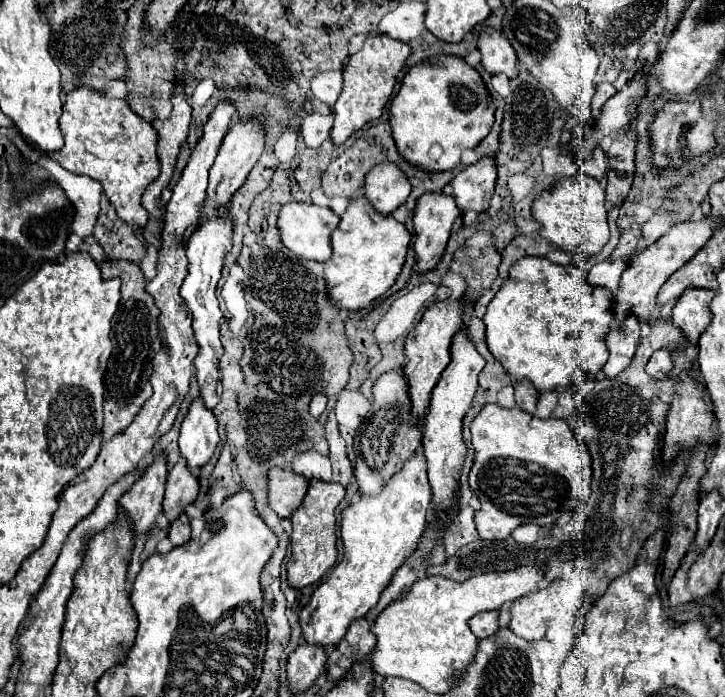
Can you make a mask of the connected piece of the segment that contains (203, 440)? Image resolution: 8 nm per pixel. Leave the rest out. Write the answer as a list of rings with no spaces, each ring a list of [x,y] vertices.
[[[196,397],[188,409],[188,415],[180,427],[180,453],[188,461],[190,469],[200,469],[216,451],[218,445],[218,421],[212,411]]]

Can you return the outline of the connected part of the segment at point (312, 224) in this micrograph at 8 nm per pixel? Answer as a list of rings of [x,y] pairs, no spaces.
[[[294,201],[294,203],[286,203],[280,209],[278,235],[280,235],[280,241],[284,243],[284,247],[288,251],[292,251],[294,255],[310,259],[310,261],[324,263],[332,255],[330,235],[338,227],[338,221],[340,221],[340,217],[328,207],[318,207],[314,203],[296,203]]]

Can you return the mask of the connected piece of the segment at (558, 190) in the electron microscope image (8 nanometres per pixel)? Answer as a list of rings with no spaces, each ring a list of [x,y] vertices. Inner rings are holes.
[[[598,147],[594,149],[592,159],[584,161],[580,167],[584,173],[560,179],[550,191],[544,191],[542,197],[532,203],[532,217],[542,225],[540,235],[548,239],[552,245],[564,251],[596,255],[608,243],[608,237],[610,237],[608,235],[608,213],[604,207],[604,189],[598,183],[606,177],[608,159],[604,151]]]

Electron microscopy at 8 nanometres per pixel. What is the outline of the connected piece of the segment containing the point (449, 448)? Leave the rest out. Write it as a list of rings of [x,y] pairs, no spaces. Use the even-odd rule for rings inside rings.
[[[464,325],[452,339],[450,345],[450,357],[452,361],[442,371],[440,381],[436,383],[428,407],[428,415],[424,419],[424,455],[428,461],[428,481],[432,487],[432,503],[434,509],[452,511],[454,515],[458,511],[458,479],[460,469],[466,457],[466,445],[462,441],[462,417],[472,405],[472,397],[478,387],[478,373],[484,369],[486,361],[476,351],[474,343],[468,341],[468,327]]]

